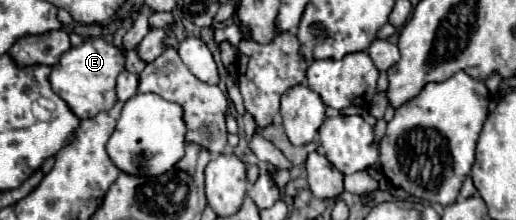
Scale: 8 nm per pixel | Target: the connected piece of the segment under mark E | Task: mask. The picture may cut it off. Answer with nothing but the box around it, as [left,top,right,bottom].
[50,38,124,118]

